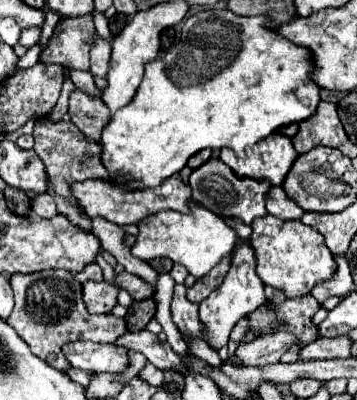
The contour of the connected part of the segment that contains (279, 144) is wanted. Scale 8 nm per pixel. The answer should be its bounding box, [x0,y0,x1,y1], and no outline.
[220,132,298,186]

